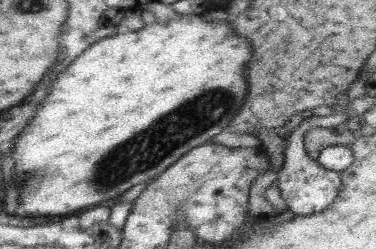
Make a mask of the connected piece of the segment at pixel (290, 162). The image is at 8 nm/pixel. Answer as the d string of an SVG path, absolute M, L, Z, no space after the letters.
M347 110L344 113L304 118L296 128L290 131L290 136L284 140L284 161L282 161L282 167L277 171L278 179L276 182L279 187L280 197L284 199L287 209L290 209L295 216L307 216L322 211L334 201L334 198L338 197L342 187L339 172L323 169L317 161L312 161L307 157L303 146L304 132L308 128L342 124L344 121L348 121L350 113L351 110Z

